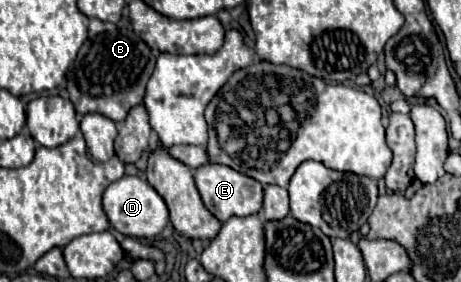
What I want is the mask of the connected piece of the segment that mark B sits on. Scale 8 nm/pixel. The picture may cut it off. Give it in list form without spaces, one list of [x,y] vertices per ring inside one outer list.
[[[123,16],[117,24],[101,22],[101,20],[93,18],[89,22],[89,38],[83,42],[73,66],[65,74],[67,92],[69,92],[69,98],[71,98],[73,106],[75,106],[75,112],[79,112],[79,114],[95,112],[95,114],[103,114],[103,116],[111,118],[113,122],[123,122],[127,112],[133,106],[137,106],[139,102],[143,102],[145,86],[147,86],[147,80],[151,78],[151,72],[153,72],[153,66],[155,66],[155,58],[157,58],[155,52],[133,32],[127,16]]]

